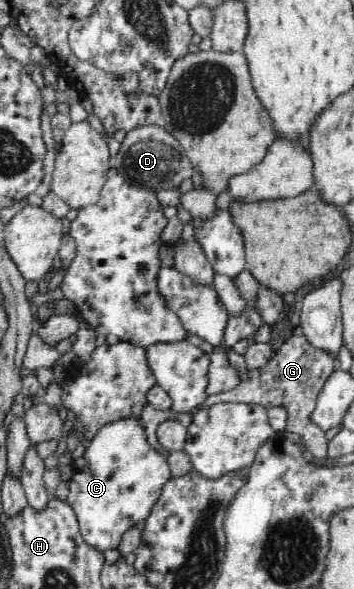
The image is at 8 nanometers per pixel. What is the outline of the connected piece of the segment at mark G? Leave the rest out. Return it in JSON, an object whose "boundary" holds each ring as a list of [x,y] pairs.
{"boundary":[[[293,335],[278,349],[263,368],[249,370],[247,379],[240,381],[234,389],[223,393],[210,395],[205,403],[195,407],[187,413],[194,414],[199,408],[214,403],[254,403],[267,409],[283,406],[287,412],[286,430],[301,435],[306,444],[307,451],[321,459],[328,455],[329,441],[325,437],[325,430],[319,428],[311,415],[315,411],[316,400],[324,384],[331,374],[338,368],[337,359],[330,351],[312,347],[305,335]]]}

